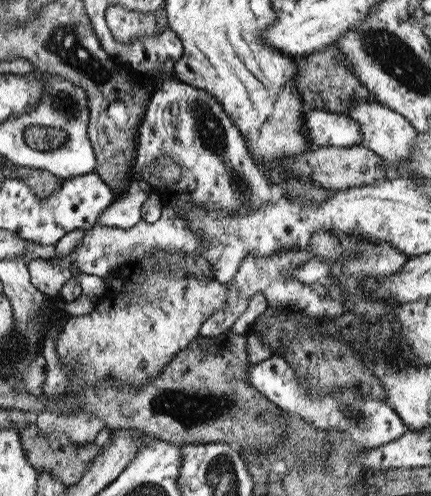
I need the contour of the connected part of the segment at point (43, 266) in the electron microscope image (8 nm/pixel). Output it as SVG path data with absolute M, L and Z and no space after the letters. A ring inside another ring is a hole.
M35 259L28 262L30 280L32 284L48 296L60 293L61 287L65 285L71 277L71 272L57 261L43 261Z

